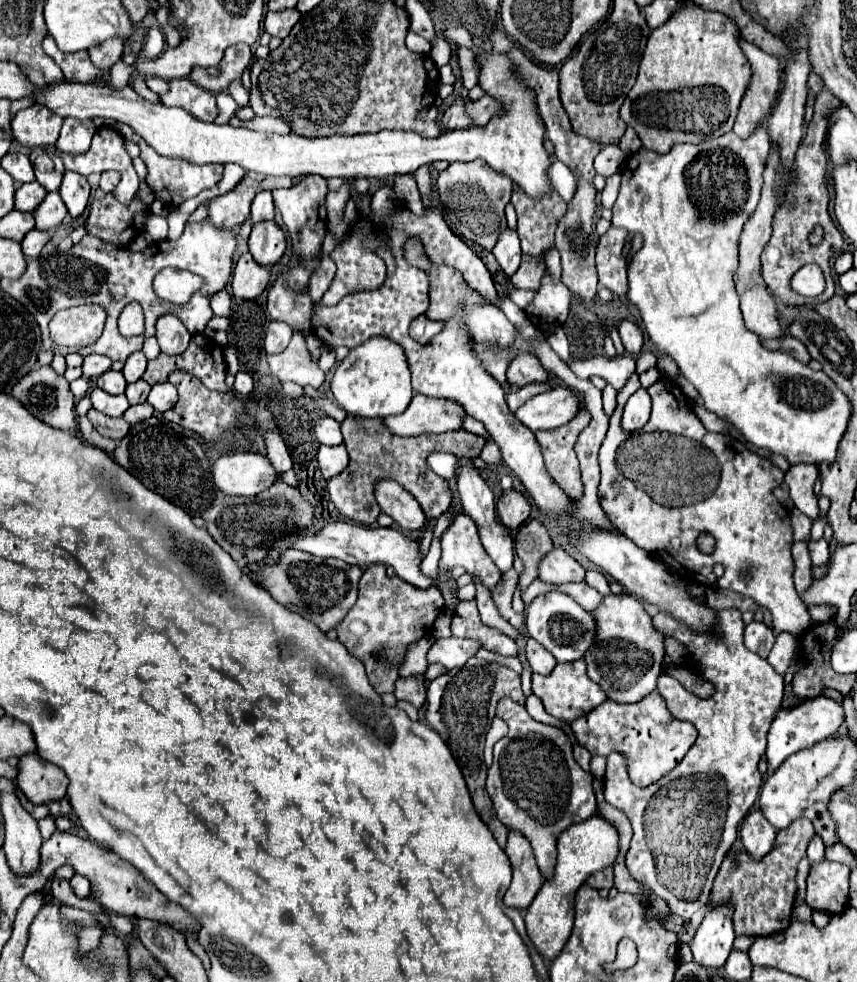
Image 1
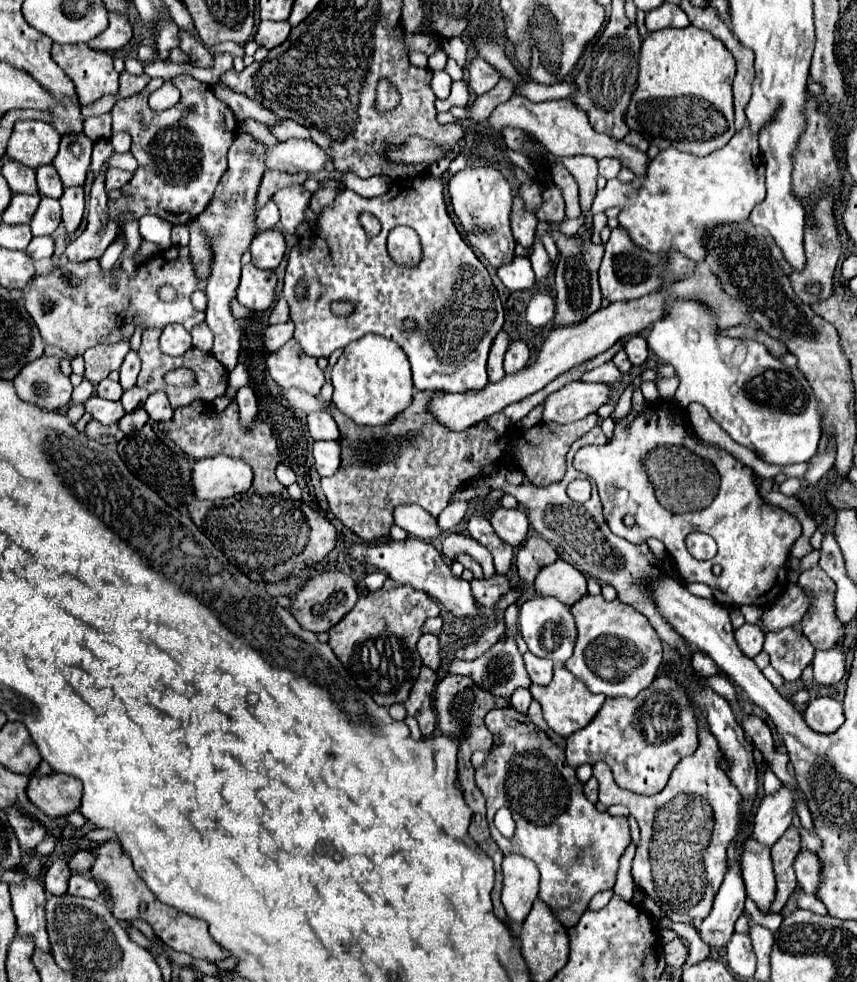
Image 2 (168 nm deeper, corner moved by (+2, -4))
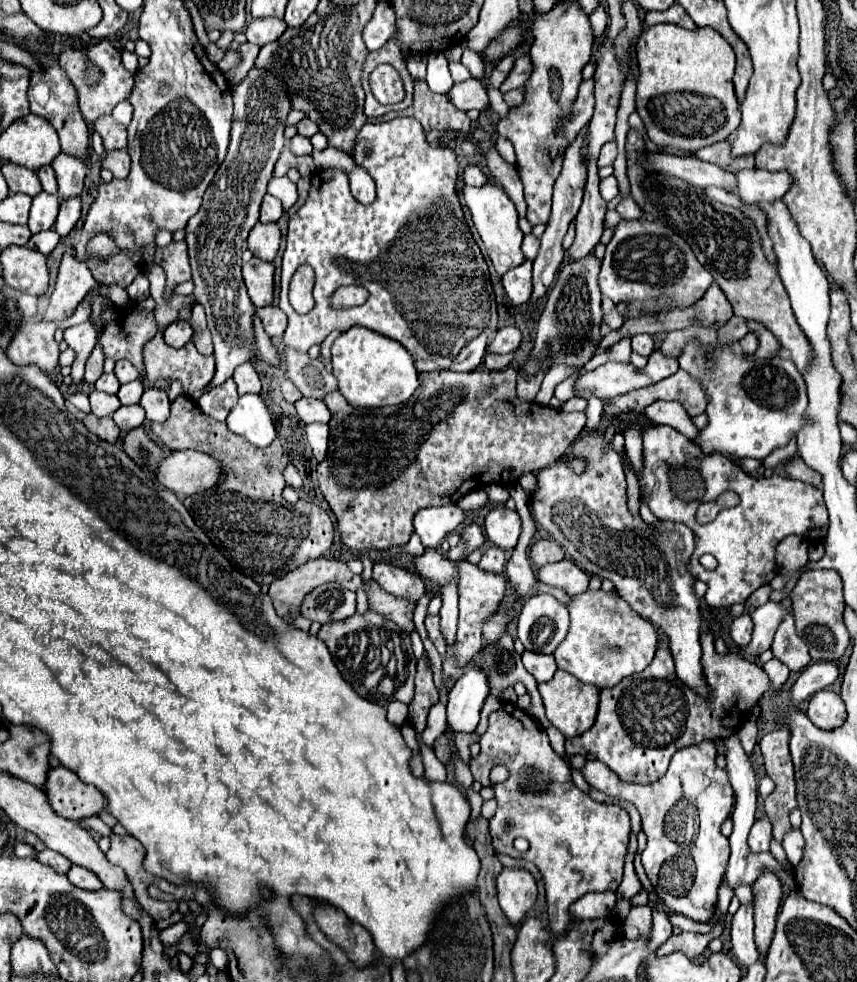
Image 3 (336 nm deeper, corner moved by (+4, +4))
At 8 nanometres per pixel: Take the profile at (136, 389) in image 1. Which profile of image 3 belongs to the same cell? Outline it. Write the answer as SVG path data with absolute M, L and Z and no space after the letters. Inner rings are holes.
M135 380L135 382L123 384L117 392L117 398L121 400L121 404L137 404L143 392L145 392L145 386L141 384L141 380Z

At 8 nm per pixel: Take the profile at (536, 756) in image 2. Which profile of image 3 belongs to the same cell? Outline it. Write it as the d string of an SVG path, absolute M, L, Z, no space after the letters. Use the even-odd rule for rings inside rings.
M501 702L501 708L491 712L489 716L489 728L479 740L481 752L471 758L469 768L475 780L479 780L483 786L489 786L489 770L495 764L505 764L509 770L509 778L501 784L495 784L495 800L497 800L497 812L489 820L489 830L493 836L493 848L499 854L511 856L511 858L523 858L533 862L545 882L547 892L547 910L553 932L565 932L565 928L571 922L569 906L581 898L587 892L605 892L605 890L617 890L623 876L623 862L629 846L629 814L615 804L599 804L591 800L587 794L583 794L571 780L571 766L567 760L563 760L549 744L549 738L545 730L535 722L531 714L517 708L517 704ZM517 836L523 836L529 842L527 852L517 852L513 848L513 840Z

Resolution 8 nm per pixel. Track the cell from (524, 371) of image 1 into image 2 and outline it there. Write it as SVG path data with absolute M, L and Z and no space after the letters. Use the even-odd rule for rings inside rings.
M513 340L505 352L505 372L513 374L525 368L529 362L529 348L523 340Z

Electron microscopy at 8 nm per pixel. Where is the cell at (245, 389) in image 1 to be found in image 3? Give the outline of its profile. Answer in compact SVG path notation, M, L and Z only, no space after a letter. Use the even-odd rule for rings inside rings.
M243 394L237 406L227 416L227 426L233 434L247 438L251 444L265 448L275 440L271 414L259 394Z

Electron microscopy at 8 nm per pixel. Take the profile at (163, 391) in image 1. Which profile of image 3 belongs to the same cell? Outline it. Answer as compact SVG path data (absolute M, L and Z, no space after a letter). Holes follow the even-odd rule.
M147 388L141 396L141 406L147 412L147 418L151 422L165 422L169 418L169 398L167 392L161 388Z

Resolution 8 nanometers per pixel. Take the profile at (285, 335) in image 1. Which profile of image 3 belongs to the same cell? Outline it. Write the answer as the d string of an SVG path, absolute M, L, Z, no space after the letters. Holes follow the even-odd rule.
M265 306L265 308L259 308L257 310L259 318L263 320L263 326L265 326L265 332L271 336L271 338L281 338L285 328L287 328L287 314L279 308L279 306Z

